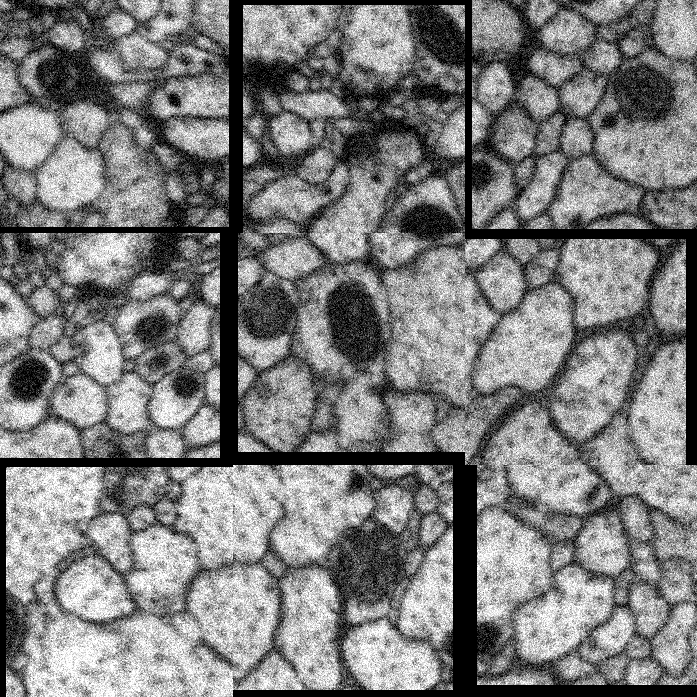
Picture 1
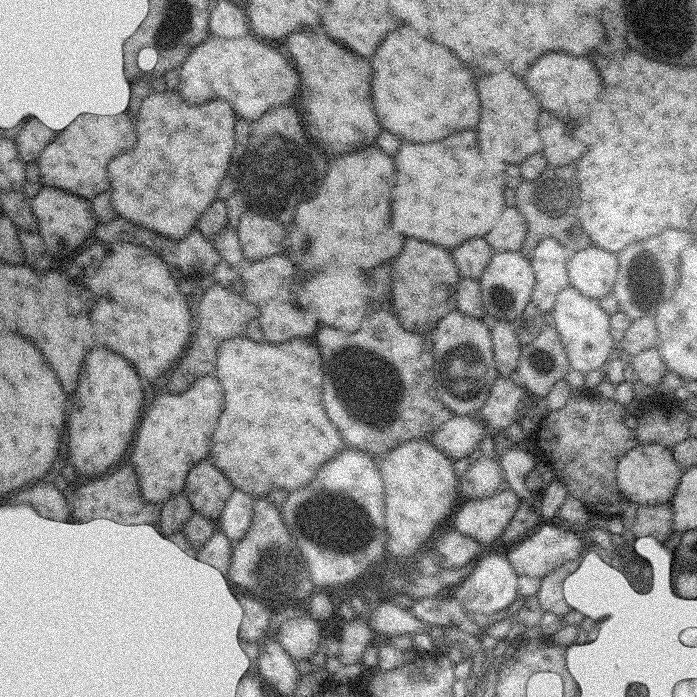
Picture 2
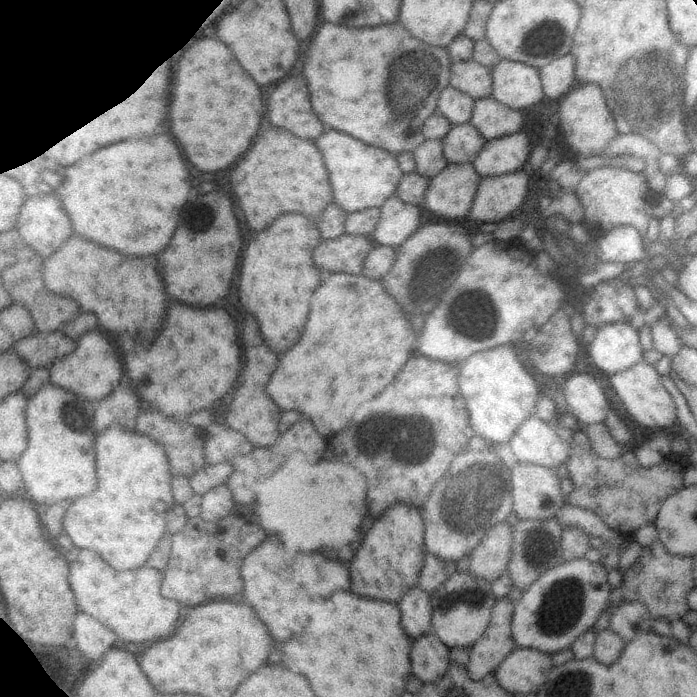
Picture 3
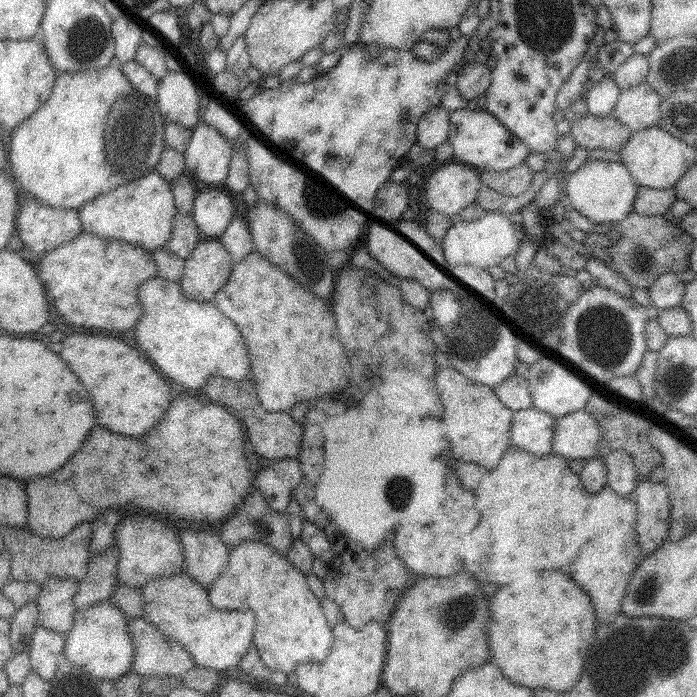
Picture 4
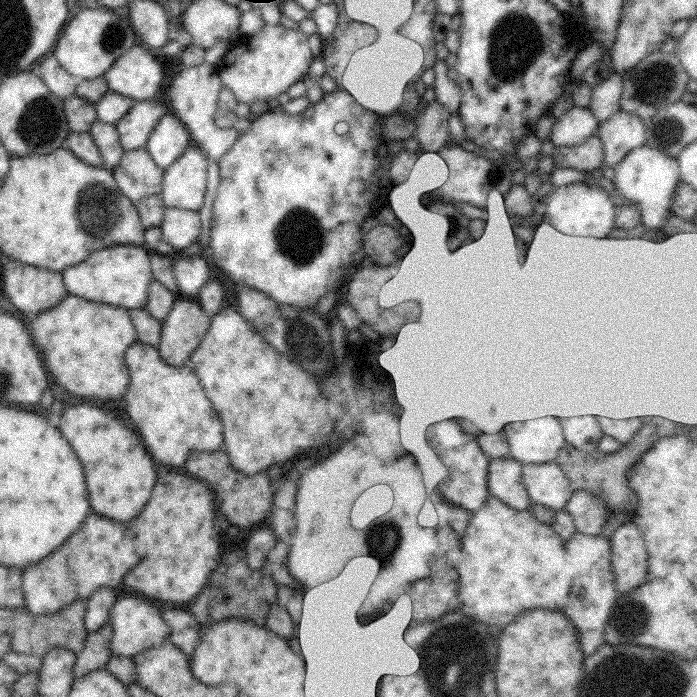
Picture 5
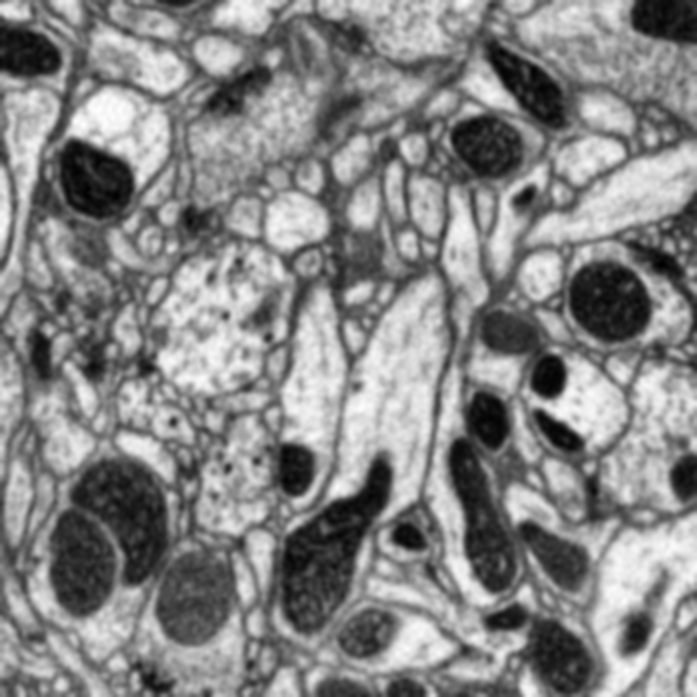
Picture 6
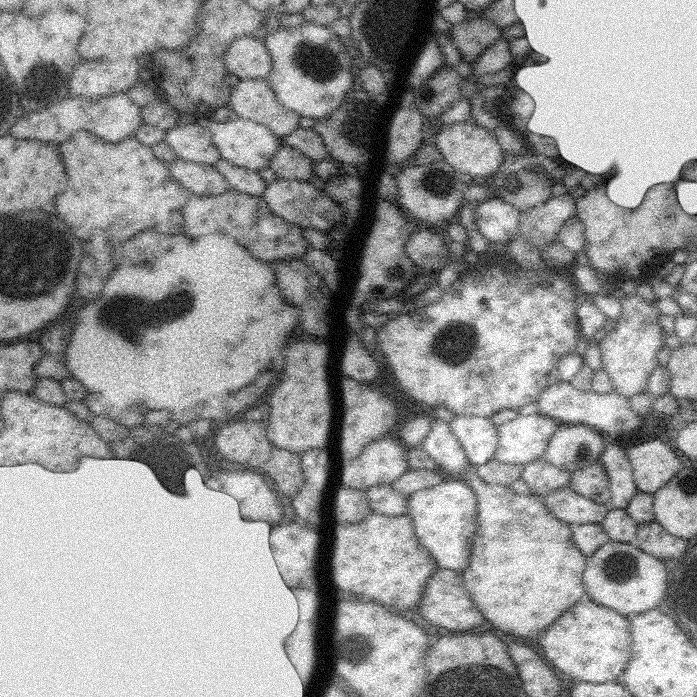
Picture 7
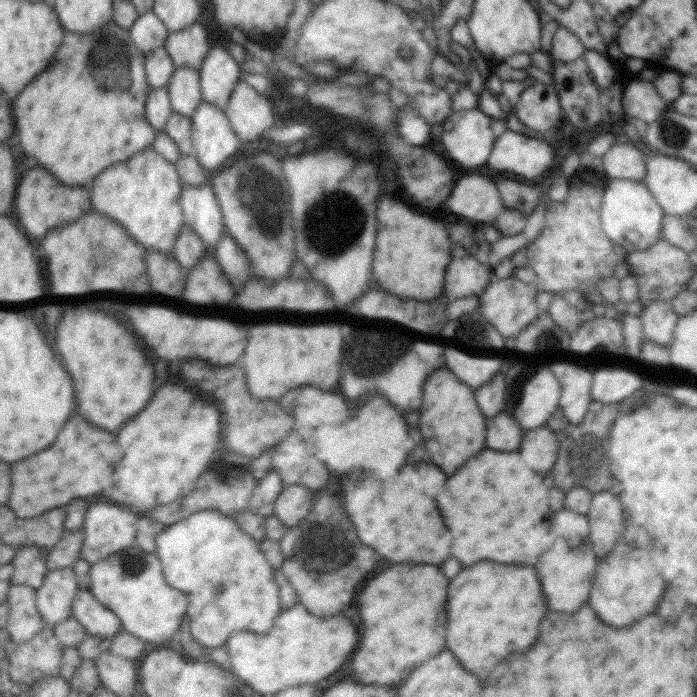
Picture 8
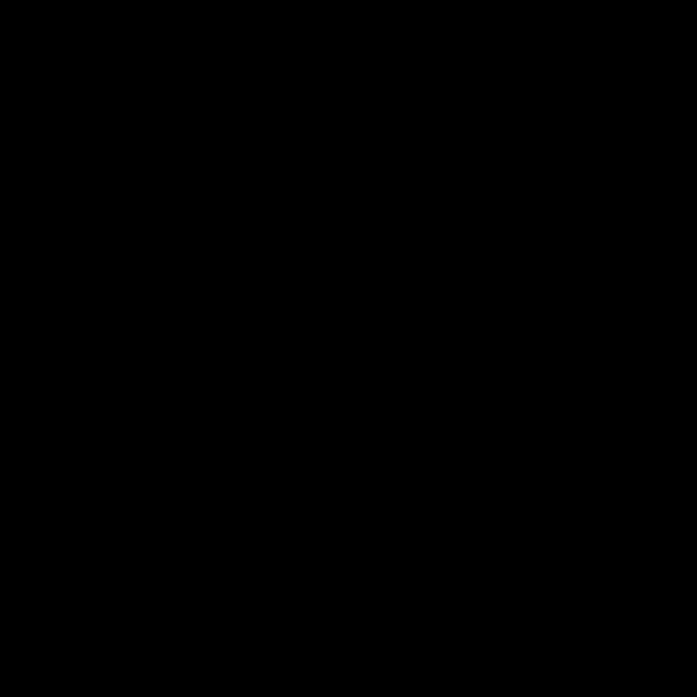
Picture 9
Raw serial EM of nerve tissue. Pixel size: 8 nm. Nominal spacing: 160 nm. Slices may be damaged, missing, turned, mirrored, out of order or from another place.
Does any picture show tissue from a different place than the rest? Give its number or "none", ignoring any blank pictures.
6

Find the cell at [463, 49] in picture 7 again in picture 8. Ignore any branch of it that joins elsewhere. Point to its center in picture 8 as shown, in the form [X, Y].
[624, 162]

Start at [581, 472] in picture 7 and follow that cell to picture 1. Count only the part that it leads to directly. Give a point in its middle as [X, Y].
[554, 70]

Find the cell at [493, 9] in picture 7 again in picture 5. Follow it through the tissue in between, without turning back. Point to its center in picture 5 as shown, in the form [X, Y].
[604, 103]

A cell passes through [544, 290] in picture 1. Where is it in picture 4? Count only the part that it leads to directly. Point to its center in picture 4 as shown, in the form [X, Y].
[192, 341]

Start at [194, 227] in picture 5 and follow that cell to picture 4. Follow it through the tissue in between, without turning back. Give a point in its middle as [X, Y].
[209, 156]

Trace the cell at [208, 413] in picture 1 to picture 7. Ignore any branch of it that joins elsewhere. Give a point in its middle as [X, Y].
[195, 178]

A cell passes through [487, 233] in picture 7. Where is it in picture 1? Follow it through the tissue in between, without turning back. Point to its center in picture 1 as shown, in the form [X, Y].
[290, 136]

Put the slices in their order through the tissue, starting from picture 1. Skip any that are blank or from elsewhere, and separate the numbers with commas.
1, 2, 8, 3, 4, 5, 7

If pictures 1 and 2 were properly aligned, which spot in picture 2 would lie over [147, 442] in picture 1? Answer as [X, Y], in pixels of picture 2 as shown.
[516, 247]

